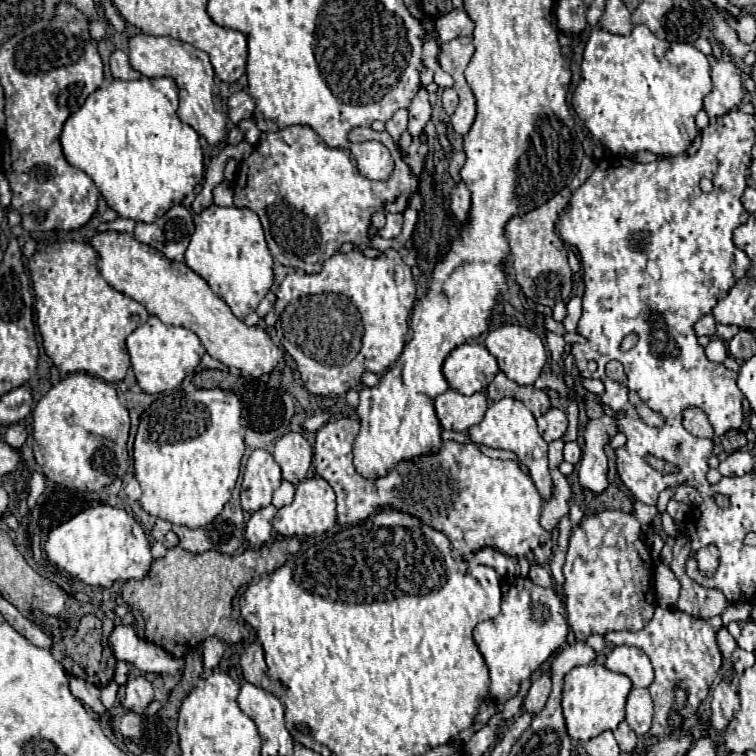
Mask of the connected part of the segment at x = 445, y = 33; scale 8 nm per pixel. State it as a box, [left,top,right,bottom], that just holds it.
[436,9,474,43]

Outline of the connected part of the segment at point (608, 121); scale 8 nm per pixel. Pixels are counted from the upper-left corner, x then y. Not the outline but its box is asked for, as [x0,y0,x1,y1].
[572,25,710,157]

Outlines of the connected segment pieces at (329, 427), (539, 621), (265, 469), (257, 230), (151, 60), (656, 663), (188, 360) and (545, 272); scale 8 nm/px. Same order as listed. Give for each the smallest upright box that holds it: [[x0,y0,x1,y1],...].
[[314,419,550,557],[474,577,566,703],[240,449,282,511],[186,205,272,319],[128,33,226,145],[604,607,722,737],[126,317,206,393],[504,189,572,307]]

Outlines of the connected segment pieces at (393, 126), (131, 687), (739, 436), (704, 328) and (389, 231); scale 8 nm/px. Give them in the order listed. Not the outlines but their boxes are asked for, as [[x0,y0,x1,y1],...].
[[386,109,408,149],[122,675,154,713],[714,431,744,453],[696,315,716,337],[380,213,402,237]]

